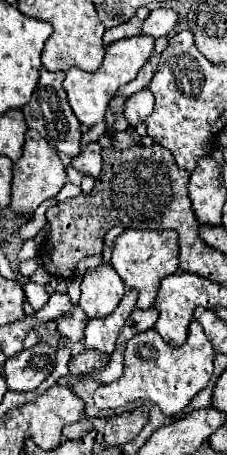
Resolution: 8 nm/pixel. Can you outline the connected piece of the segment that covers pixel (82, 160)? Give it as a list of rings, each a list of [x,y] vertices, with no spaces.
[[[89,143],[83,147],[79,157],[71,159],[71,167],[83,175],[99,177],[101,173],[101,147],[99,143]]]

